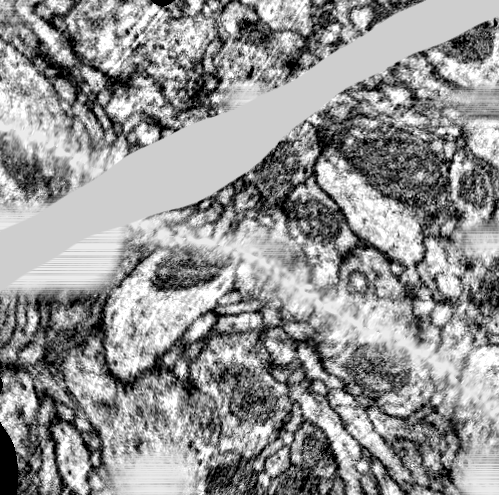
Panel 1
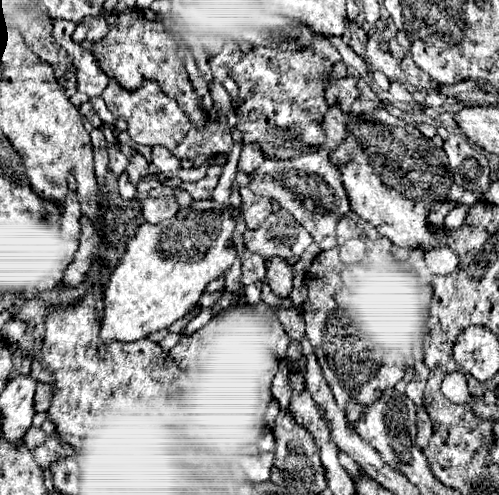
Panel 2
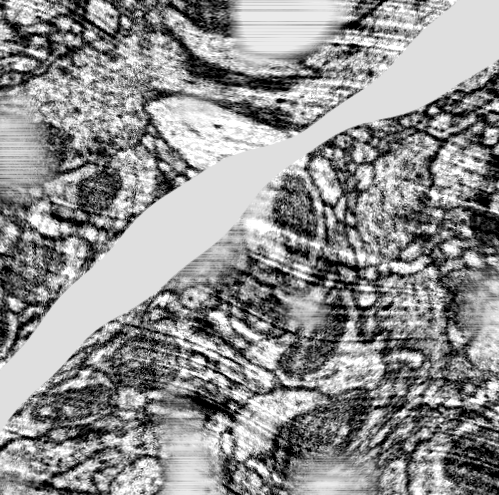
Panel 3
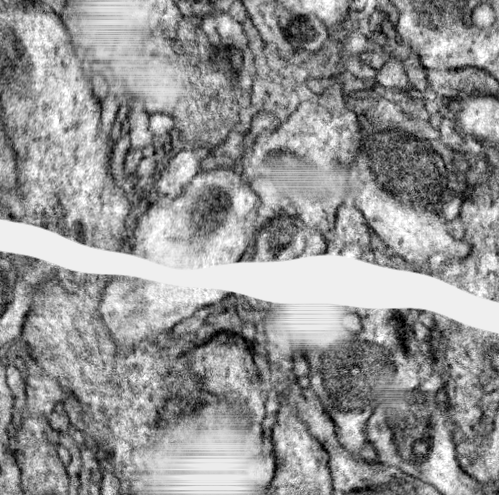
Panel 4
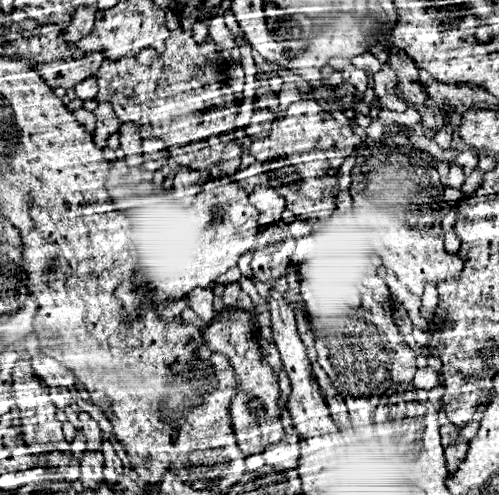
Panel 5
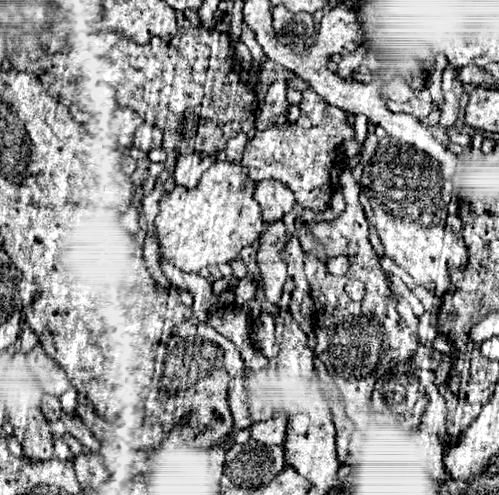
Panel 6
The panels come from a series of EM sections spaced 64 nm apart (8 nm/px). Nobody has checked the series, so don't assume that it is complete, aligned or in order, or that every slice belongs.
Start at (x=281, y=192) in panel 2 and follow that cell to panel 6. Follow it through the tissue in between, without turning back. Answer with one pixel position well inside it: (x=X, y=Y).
(x=307, y=156)

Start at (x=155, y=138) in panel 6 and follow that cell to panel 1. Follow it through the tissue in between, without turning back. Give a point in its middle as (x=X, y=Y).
(x=147, y=134)

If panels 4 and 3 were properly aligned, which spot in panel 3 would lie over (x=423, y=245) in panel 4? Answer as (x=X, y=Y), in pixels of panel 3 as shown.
(x=237, y=433)

